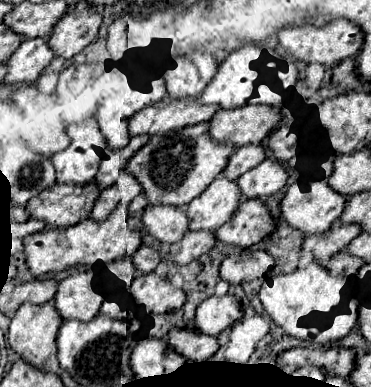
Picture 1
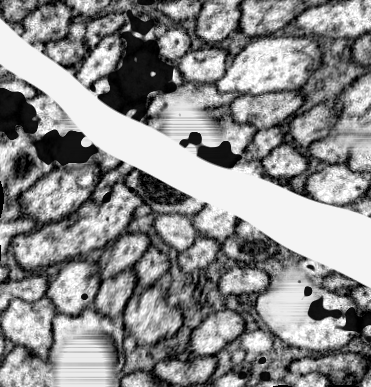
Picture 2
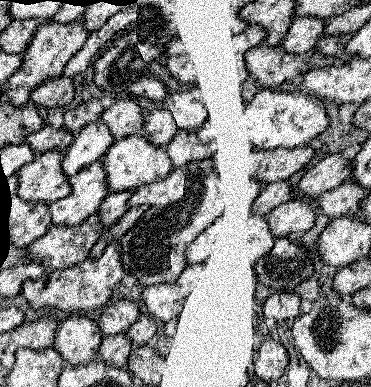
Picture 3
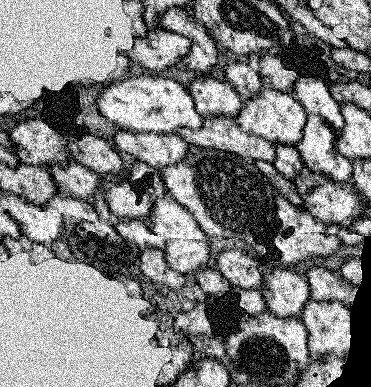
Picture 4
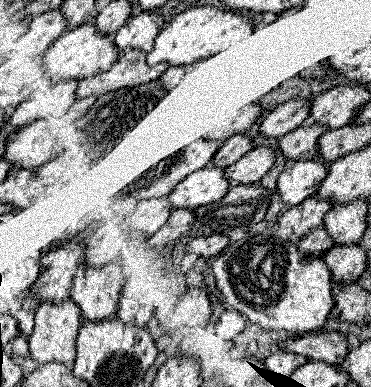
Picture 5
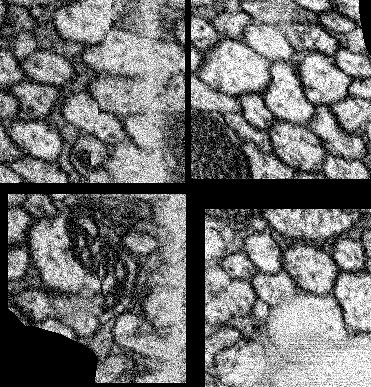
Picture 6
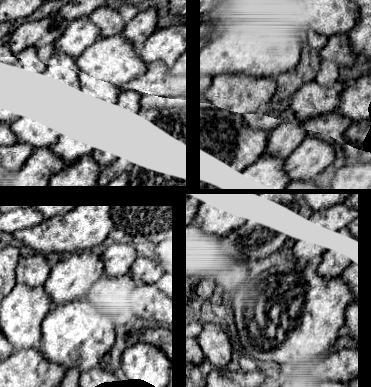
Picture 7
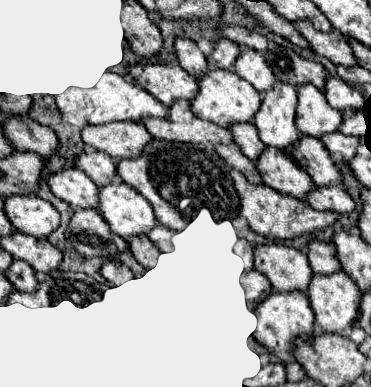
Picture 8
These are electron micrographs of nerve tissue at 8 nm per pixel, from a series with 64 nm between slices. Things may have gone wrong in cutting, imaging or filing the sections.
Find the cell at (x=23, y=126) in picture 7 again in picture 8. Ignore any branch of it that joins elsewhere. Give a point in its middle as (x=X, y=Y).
(x=313, y=117)

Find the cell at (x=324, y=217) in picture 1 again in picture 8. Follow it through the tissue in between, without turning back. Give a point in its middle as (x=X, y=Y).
(x=32, y=216)

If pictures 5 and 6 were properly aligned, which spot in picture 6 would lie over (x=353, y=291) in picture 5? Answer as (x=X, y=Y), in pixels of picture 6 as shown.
(x=14, y=257)

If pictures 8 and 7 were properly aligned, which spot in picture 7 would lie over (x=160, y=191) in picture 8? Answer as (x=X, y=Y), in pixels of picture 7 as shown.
(x=232, y=159)

